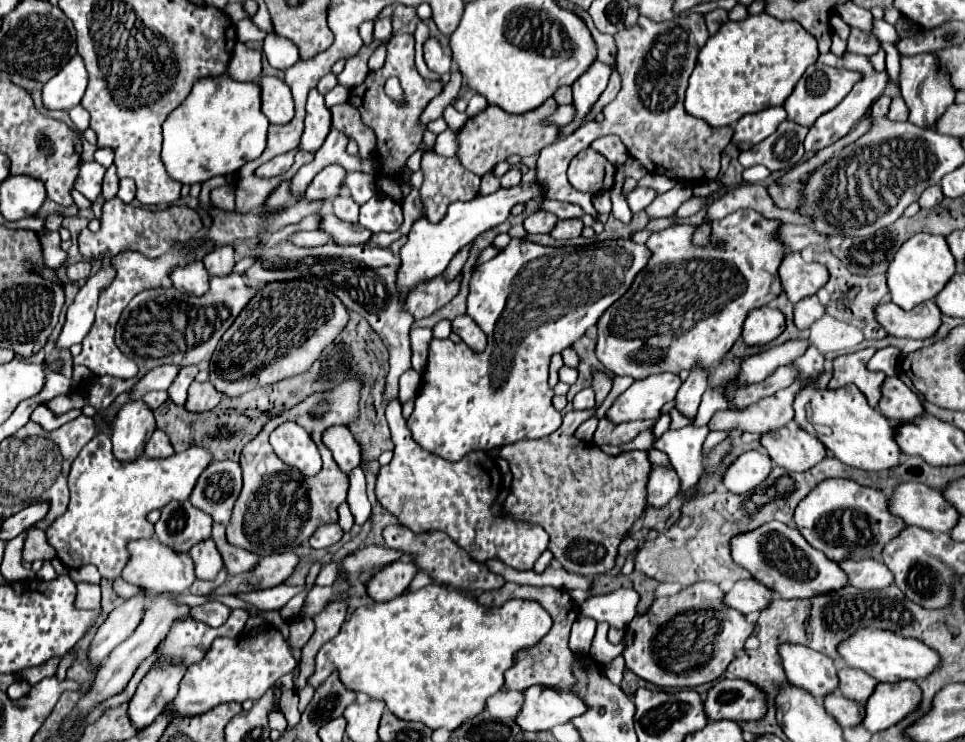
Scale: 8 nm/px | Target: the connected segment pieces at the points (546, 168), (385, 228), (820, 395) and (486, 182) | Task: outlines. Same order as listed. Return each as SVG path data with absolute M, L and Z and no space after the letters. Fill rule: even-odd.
M699 12L677 14L673 20L655 22L647 16L631 28L615 34L617 64L623 78L623 88L617 98L603 108L603 122L583 124L573 136L557 140L541 150L537 160L537 178L547 184L547 198L579 204L585 214L597 218L599 212L591 204L591 196L577 192L567 180L567 166L575 154L589 148L593 140L615 134L627 146L629 154L651 174L663 174L673 180L705 180L711 182L721 170L721 152L731 142L733 128L709 128L703 120L689 116L683 110L683 94L687 80L695 68L697 54L707 42L709 32L705 18Z
M383 194L373 196L373 200L361 206L359 224L371 232L395 232L401 226L401 222L403 222L401 206Z
M845 386L837 392L803 388L793 404L795 422L809 434L817 436L835 458L843 464L865 470L883 472L901 464L901 448L895 442L895 426L875 408L869 408L865 396L855 386Z
M493 170L489 174L485 174L481 178L481 188L479 188L479 196L487 196L499 190L499 178L493 174Z

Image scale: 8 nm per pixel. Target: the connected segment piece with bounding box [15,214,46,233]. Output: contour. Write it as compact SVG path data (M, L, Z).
M37 214L31 216L31 218L23 218L19 222L15 222L15 228L31 228L33 232L45 231L45 225L43 218L39 217Z

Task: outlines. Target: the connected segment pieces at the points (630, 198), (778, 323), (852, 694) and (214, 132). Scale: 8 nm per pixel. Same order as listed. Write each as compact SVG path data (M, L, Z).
M637 188L637 190L633 190L633 192L629 192L629 194L627 194L627 204L629 204L631 212L635 214L635 212L645 210L645 208L653 202L653 198L655 198L655 196L657 196L657 194L655 194L653 190Z
M771 306L753 310L743 324L743 338L749 346L765 346L785 330L785 316Z
M841 668L839 680L841 680L839 692L845 698L861 702L861 704L865 704L865 700L869 700L869 696L875 692L875 686L879 684L873 676L869 676L863 670L855 670L855 668Z
M227 74L217 80L199 80L193 86L193 92L187 100L167 116L163 124L163 152L161 160L167 168L167 174L181 184L201 184L213 176L227 176L237 172L249 160L255 160L263 154L267 144L267 118L261 112L261 90L255 82L233 82Z

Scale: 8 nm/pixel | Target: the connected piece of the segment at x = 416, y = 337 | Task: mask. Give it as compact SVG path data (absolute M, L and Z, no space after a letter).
M415 328L415 330L411 330L411 364L413 370L417 370L419 374L423 374L423 370L427 366L427 350L429 350L431 338L433 338L431 328Z

